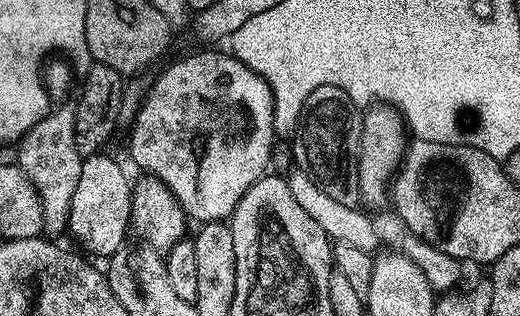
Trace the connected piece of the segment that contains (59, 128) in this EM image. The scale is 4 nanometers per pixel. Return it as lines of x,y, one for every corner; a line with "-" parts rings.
52,110
33,127
28,135
24,135
18,144
18,166
22,167
29,181
39,192
39,200
43,206
43,229
48,236
59,237
68,230
70,206
73,205
73,193
81,176
84,156
80,155
75,140
75,112

